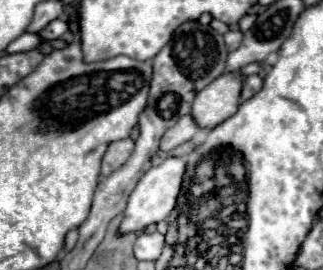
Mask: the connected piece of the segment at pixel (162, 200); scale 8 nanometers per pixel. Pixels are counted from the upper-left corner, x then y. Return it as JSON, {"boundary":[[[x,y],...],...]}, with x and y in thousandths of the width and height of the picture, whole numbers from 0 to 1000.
{"boundary":[[[517,581],[505,589],[505,604],[492,604],[486,619],[467,619],[418,685],[412,715],[399,722],[393,744],[393,774],[387,774],[387,804],[375,826],[375,848],[393,856],[443,856],[455,833],[467,826],[492,826],[505,811],[523,804],[523,789],[542,767],[548,722],[560,707],[560,678],[573,656],[573,589],[567,581]]]}

